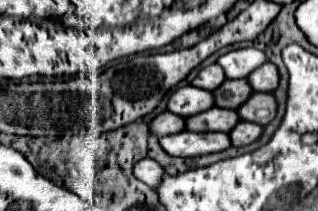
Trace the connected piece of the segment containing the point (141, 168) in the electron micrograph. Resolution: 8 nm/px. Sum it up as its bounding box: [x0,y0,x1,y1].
[133,158,163,188]

